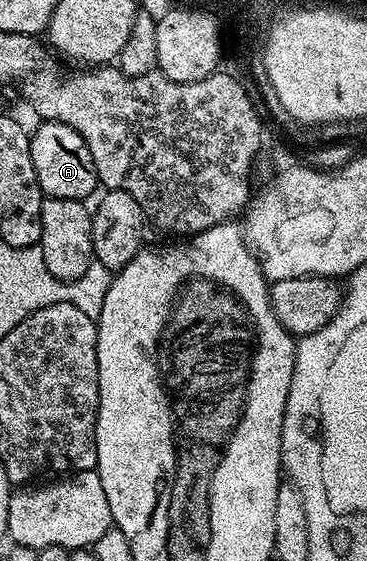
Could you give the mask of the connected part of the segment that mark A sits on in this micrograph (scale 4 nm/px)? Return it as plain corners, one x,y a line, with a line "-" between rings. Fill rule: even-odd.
41,121
38,129
32,130
29,142
31,143
31,163
35,163
35,175
39,179
39,187
45,197
58,197
59,199
75,199
85,201
93,193
93,188
98,188
99,182
95,163
91,159
91,151
87,151
87,143
83,143
83,135
67,123
58,121

